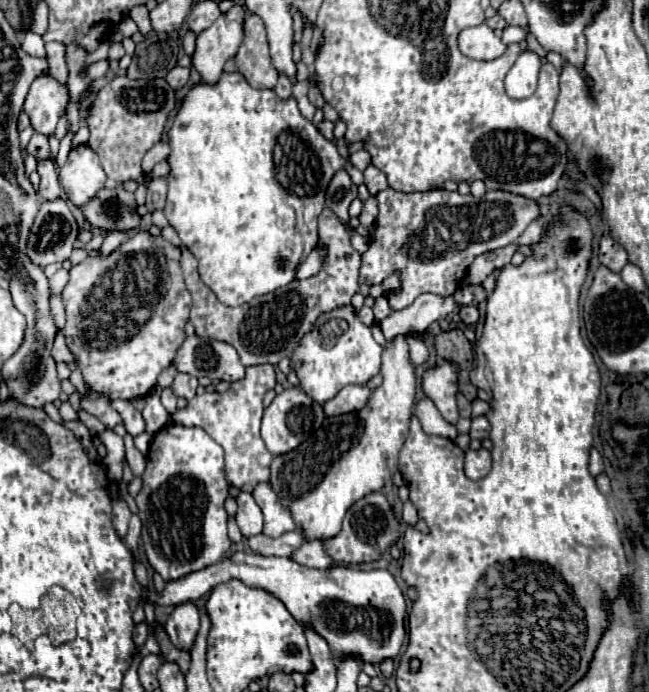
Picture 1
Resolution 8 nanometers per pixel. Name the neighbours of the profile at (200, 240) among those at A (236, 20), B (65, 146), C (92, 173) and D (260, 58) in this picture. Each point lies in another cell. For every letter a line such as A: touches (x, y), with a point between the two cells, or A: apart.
A: touches (215, 82)
B: apart
C: apart
D: touches (250, 84)

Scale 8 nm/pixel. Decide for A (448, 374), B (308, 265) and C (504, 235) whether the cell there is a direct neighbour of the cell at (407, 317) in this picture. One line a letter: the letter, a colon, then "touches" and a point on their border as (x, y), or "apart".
A: apart
B: apart
C: touches (418, 296)

